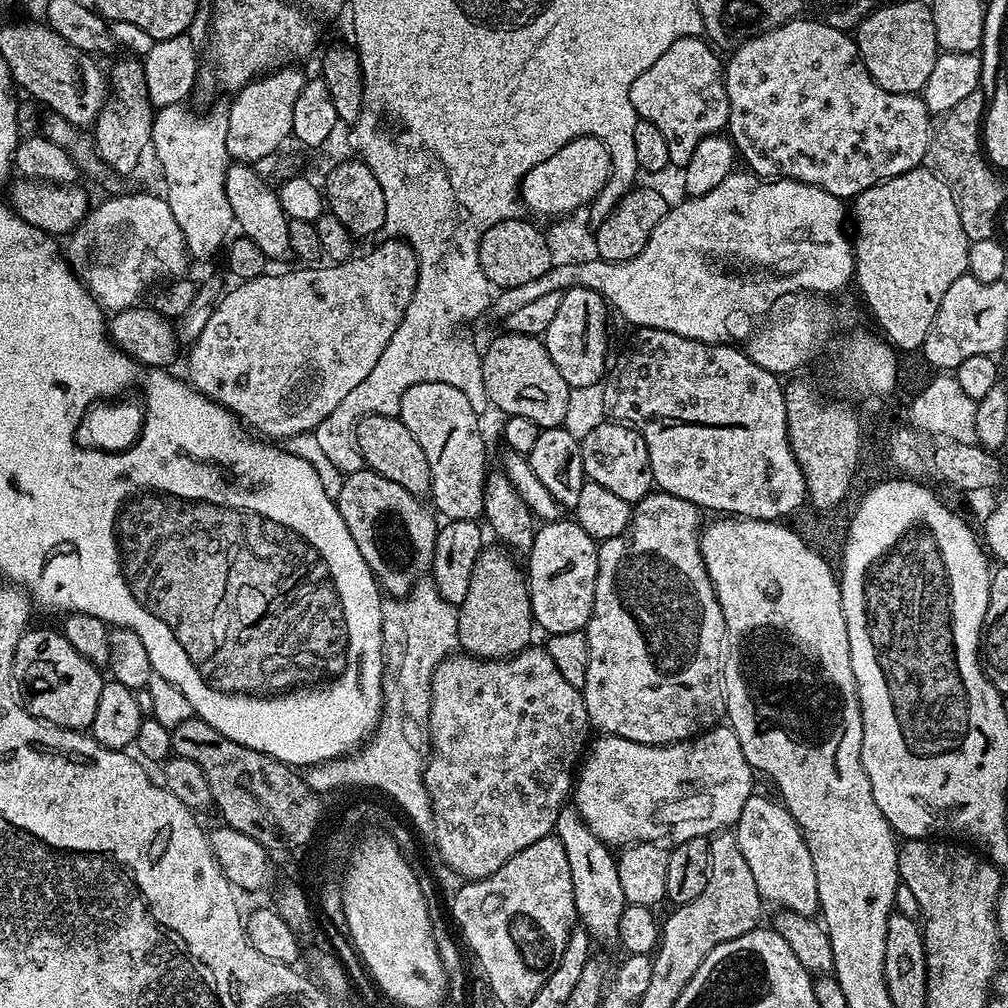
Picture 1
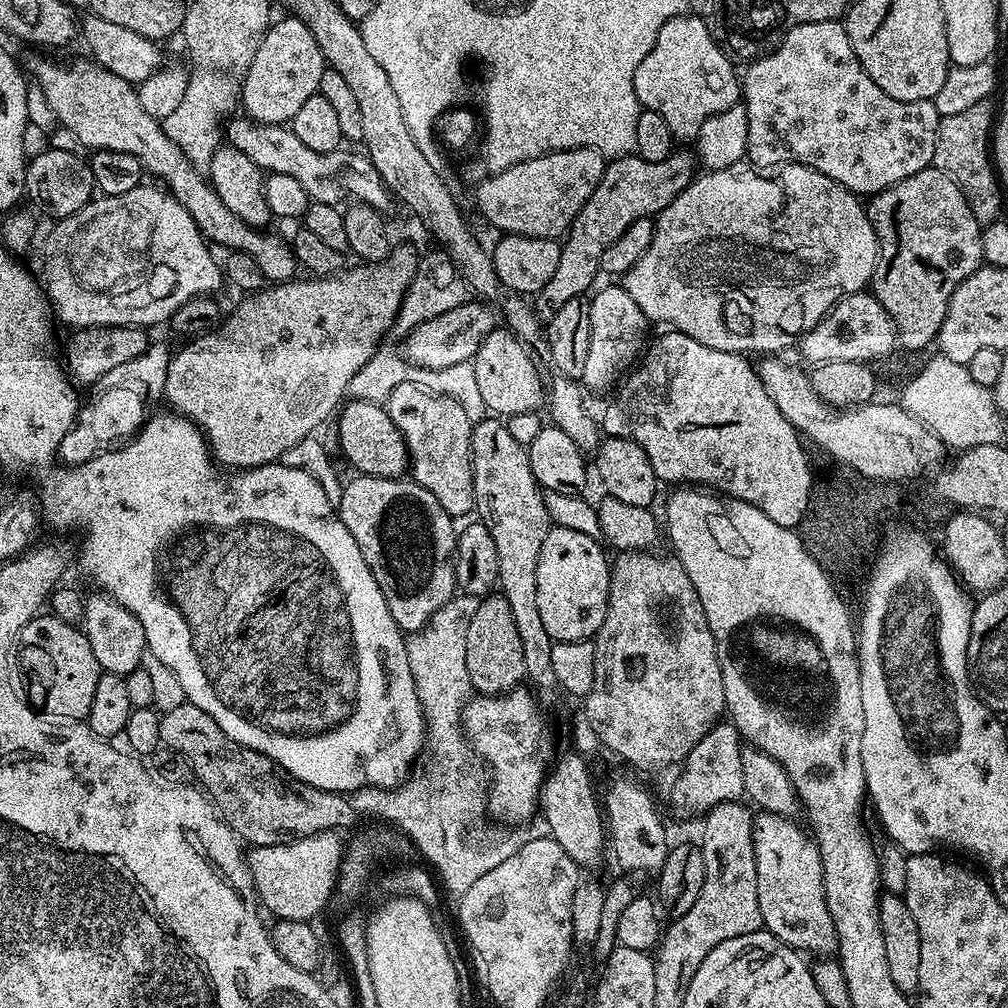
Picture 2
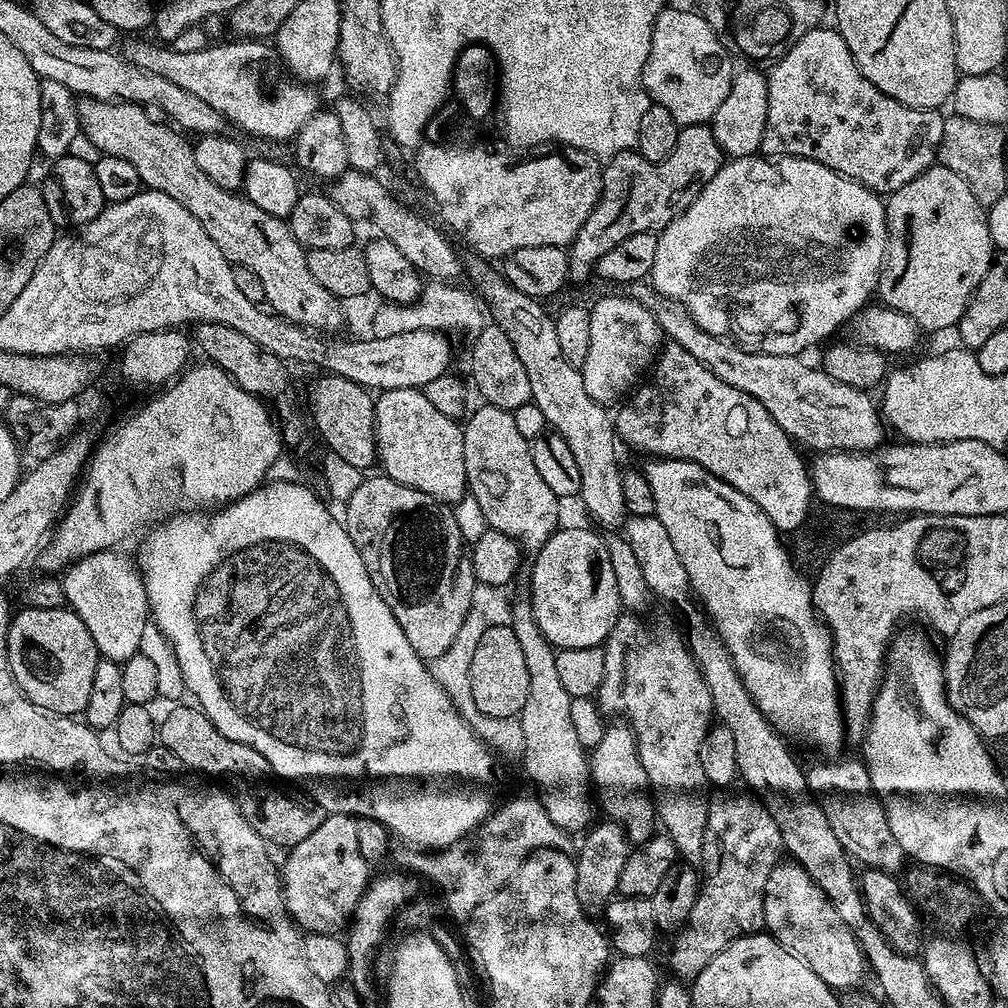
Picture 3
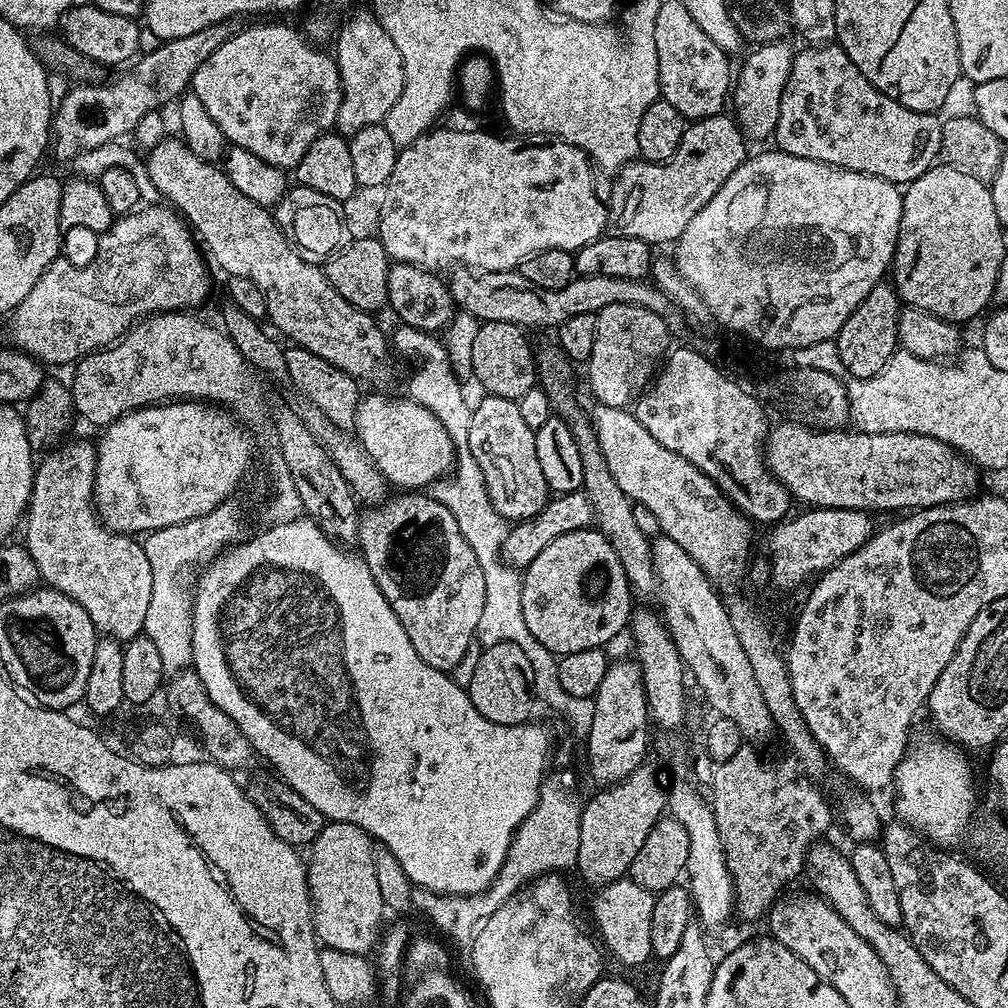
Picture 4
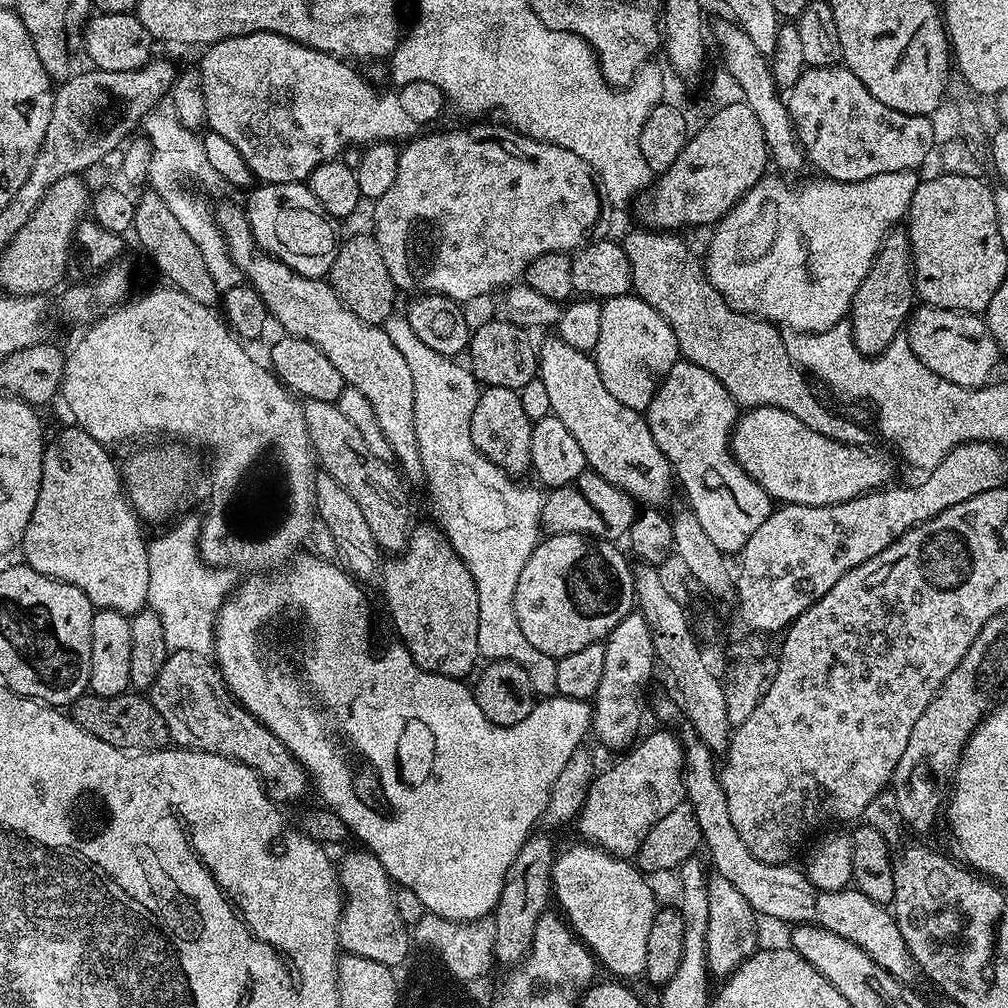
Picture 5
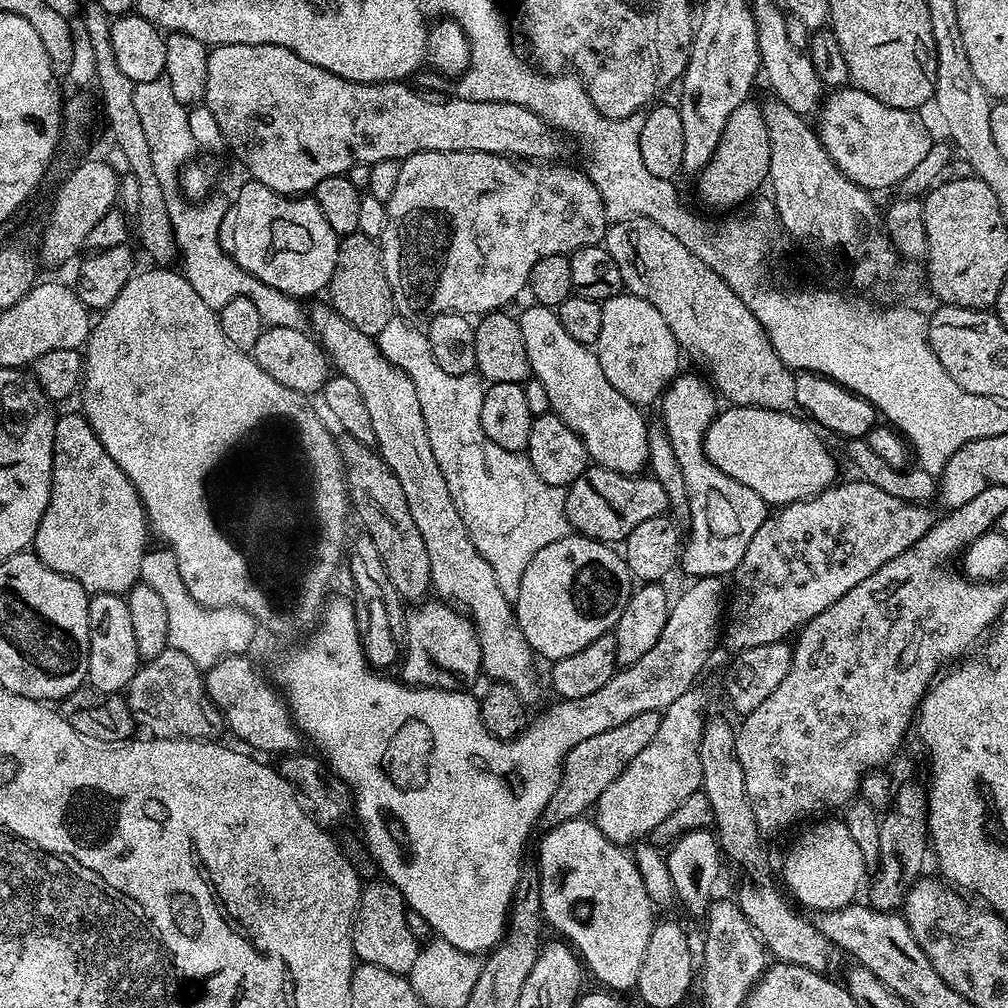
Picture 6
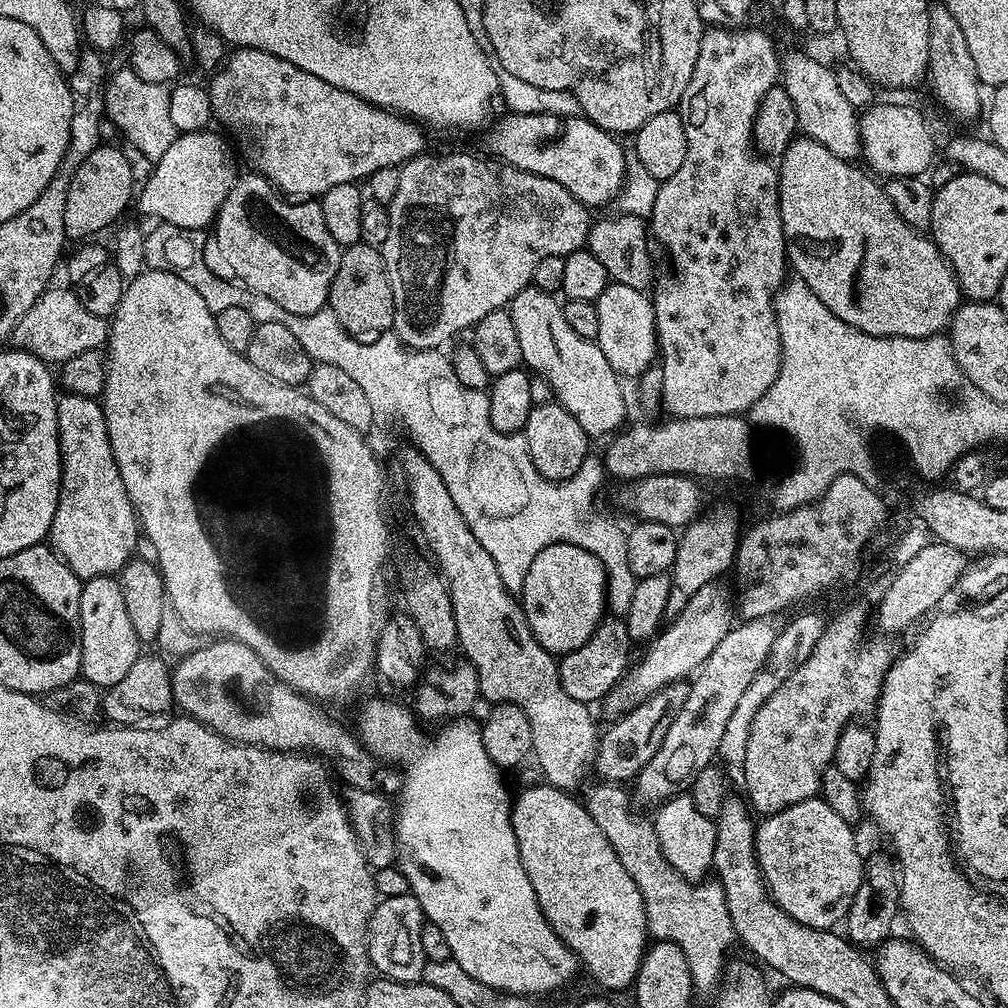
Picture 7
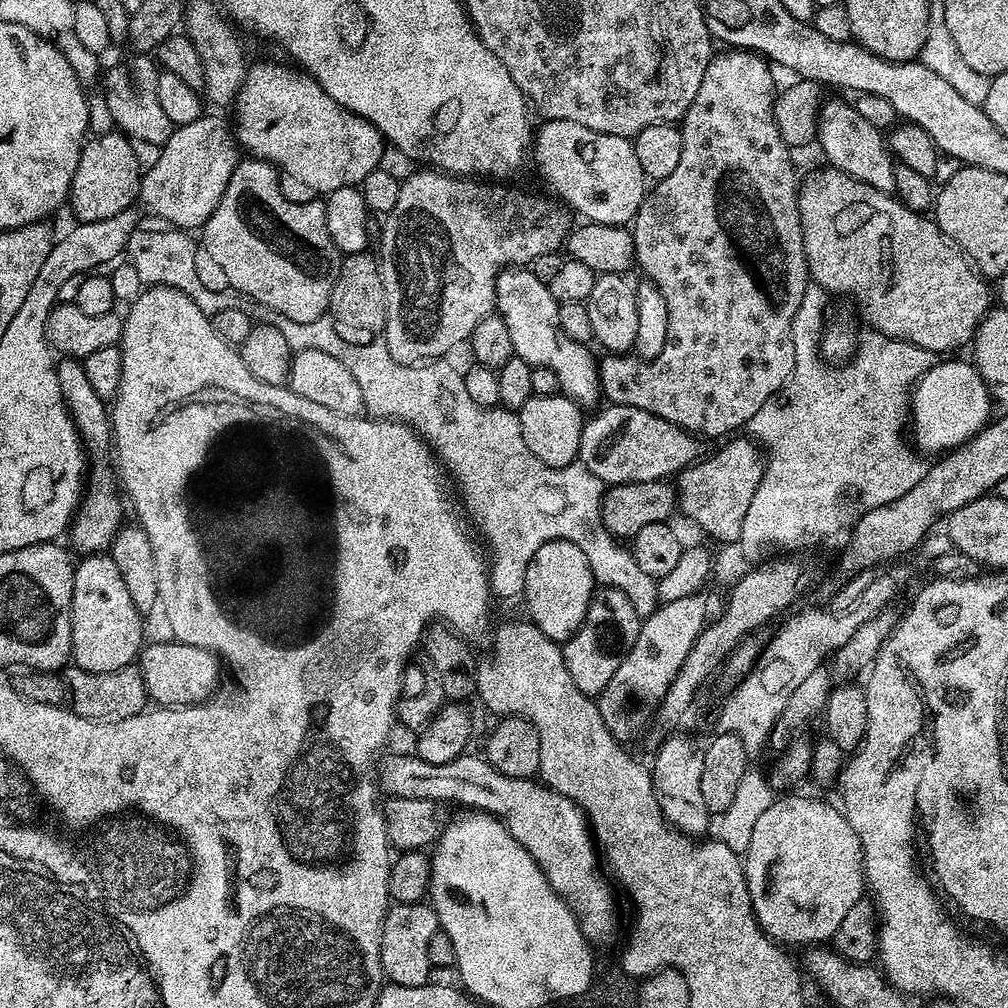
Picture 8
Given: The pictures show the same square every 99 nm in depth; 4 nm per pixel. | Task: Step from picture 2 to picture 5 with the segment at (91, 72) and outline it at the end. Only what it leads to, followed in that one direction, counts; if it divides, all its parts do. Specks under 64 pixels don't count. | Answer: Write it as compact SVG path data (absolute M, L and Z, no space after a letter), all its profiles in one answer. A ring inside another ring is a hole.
M224 204L214 212L216 224L224 236L228 257L238 266L241 277L252 285L254 290L266 302L268 315L284 327L289 336L297 336L322 350L326 358L342 374L345 385L359 390L370 402L378 426L390 442L395 463L405 477L423 473L420 461L420 447L416 433L416 391L414 374L410 362L402 358L398 346L390 342L390 334L384 332L378 324L367 324L358 318L338 298L327 279L306 278L299 276L290 266L280 260L274 260L267 252L256 246L256 239L250 230L248 213L236 204Z

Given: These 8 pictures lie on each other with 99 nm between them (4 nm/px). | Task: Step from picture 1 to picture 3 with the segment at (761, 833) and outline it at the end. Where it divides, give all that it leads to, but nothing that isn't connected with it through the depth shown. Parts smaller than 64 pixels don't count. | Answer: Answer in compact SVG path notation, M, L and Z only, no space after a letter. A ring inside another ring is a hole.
M781 862L770 872L764 895L764 928L833 990L856 990L863 985L866 961L860 943L801 864Z

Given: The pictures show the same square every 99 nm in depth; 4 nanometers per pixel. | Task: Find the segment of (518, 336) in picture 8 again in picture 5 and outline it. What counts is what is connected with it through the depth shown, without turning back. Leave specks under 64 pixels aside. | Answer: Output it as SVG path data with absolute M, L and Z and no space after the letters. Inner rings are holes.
M551 338L538 348L538 378L546 386L552 415L574 434L582 446L585 465L606 482L621 488L644 506L664 506L674 488L672 464L658 450L650 434L647 419L641 413L622 406L606 386L602 386L595 359L587 352L574 350L558 338Z

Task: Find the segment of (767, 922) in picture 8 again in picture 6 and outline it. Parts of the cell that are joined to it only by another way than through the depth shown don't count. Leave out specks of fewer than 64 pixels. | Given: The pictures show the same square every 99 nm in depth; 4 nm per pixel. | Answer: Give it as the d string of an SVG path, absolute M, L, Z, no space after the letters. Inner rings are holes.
M826 818L823 820L826 820L822 822L823 820L817 821L818 823L816 826L804 831L800 837L798 837L794 844L789 848L785 858L784 858L784 864L782 866L782 876L784 880L782 879L783 885L787 888L787 891L804 906L808 908L812 908L811 911L814 912L829 912L832 909L840 909L846 907L848 904L853 903L857 899L857 892L862 884L862 880L864 878L864 871L867 871L867 864L865 860L862 858L862 852L860 851L859 847L856 845L854 838L850 835L850 830L848 827L845 826L844 822L842 820L836 819L836 820L828 820L832 818Z

